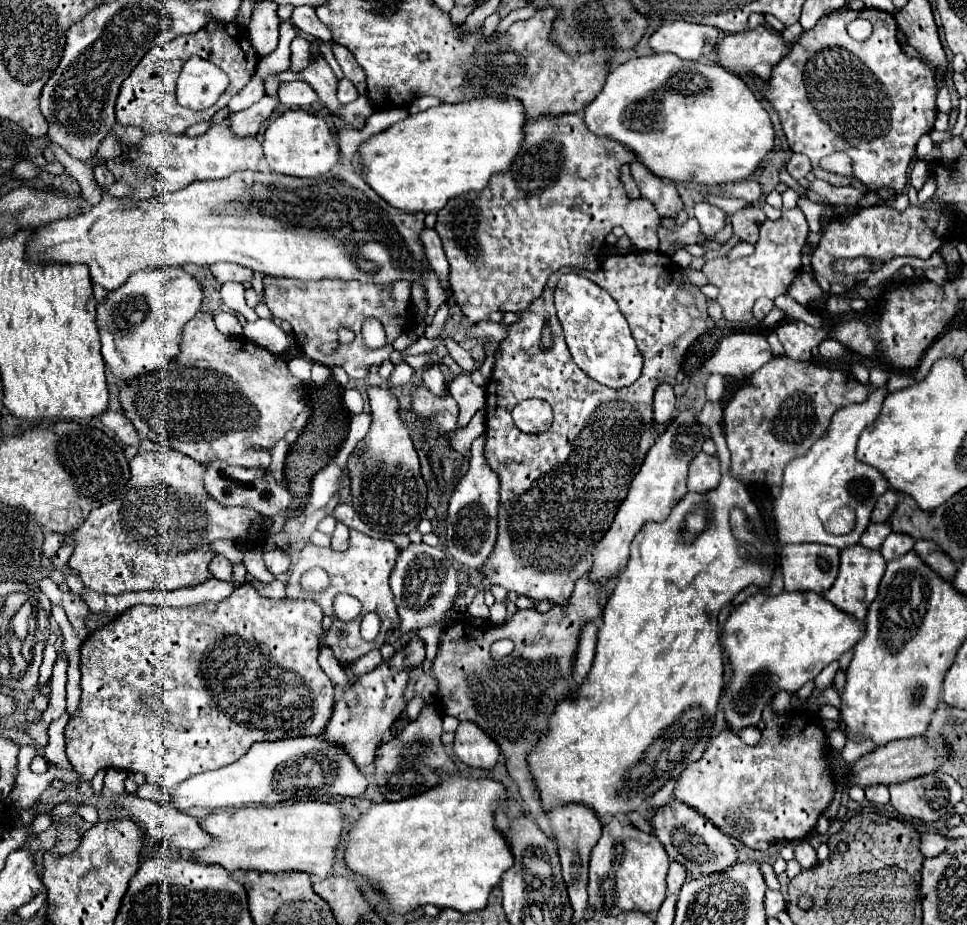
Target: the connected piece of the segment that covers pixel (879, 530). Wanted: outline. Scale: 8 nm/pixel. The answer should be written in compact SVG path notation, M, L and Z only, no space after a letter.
M871 523L865 529L865 533L863 533L863 537L861 537L859 543L863 547L867 547L867 549L875 549L877 551L889 533L891 533L891 527L887 523Z

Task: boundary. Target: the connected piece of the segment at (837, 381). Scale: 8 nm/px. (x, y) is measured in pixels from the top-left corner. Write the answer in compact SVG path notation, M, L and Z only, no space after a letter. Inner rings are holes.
M773 357L733 395L723 411L725 439L731 451L731 469L745 484L758 483L770 488L781 486L785 465L809 451L827 431L831 415L851 403L867 399L867 387L843 373L807 361Z

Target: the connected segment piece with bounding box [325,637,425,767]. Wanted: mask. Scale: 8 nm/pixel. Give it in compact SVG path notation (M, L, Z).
M413 637L405 647L395 651L395 655L389 661L383 661L373 671L359 677L355 685L351 685L343 697L335 703L333 715L327 723L325 737L329 741L335 741L339 747L343 747L351 759L365 767L375 759L375 749L379 743L387 741L389 729L403 713L407 701L405 701L405 689L409 683L409 669L419 667L425 661L425 641L421 637Z

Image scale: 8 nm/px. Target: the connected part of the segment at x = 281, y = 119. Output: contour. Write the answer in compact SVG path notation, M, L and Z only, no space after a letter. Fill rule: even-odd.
M289 109L275 117L265 131L265 159L273 173L293 175L293 177L319 177L327 173L339 157L339 147L335 135L329 131L327 123L305 109Z

